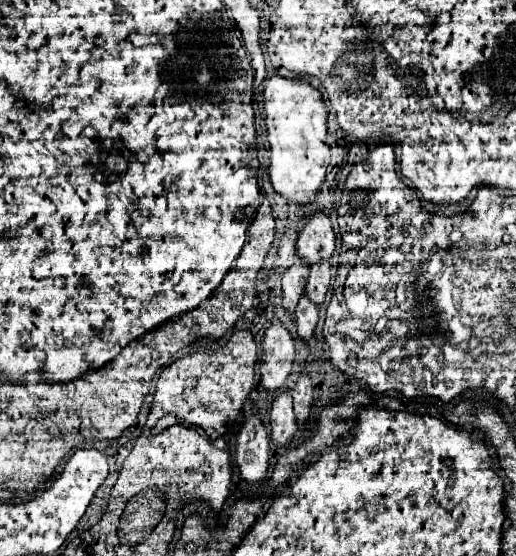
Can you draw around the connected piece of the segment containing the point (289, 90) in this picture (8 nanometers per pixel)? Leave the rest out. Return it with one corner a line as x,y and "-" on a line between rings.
276,74
268,78
268,88
264,88
264,110
272,152
268,176
274,190
290,204
312,202
330,164
330,146
326,142
328,112
320,90
304,80
290,80

